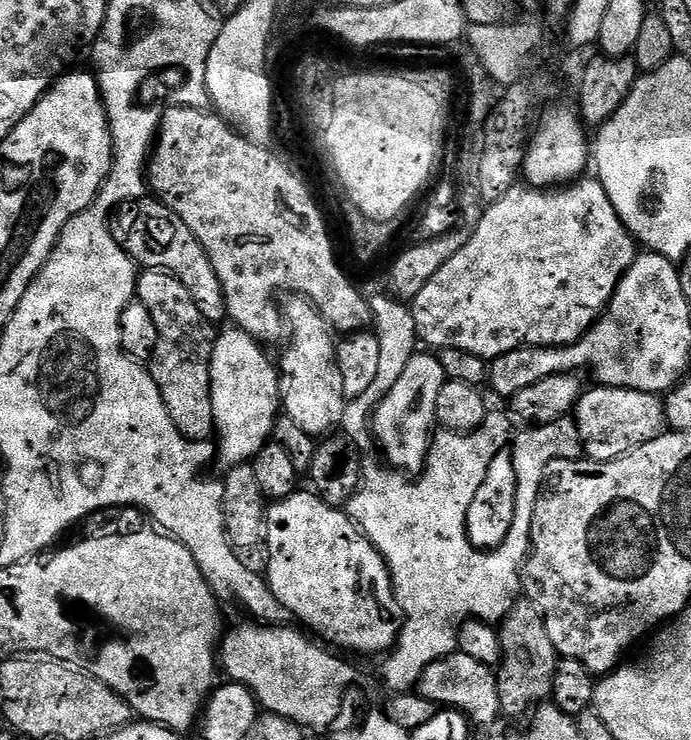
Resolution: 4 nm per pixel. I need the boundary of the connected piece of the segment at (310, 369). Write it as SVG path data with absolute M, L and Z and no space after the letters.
M303 298L289 300L292 301L288 305L286 303L283 305L282 315L290 336L292 332L293 340L289 342L284 357L278 360L278 368L282 373L280 377L282 412L283 415L294 418L294 422L298 422L298 426L302 426L306 434L320 438L331 433L335 429L332 427L337 427L346 403L345 394L340 388L340 371L336 365L337 341L332 340L330 325L325 322L311 300Z

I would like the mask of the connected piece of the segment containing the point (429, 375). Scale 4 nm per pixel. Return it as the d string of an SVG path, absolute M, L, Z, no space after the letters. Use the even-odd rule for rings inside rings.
M417 351L406 362L406 370L394 382L394 386L376 405L370 416L370 431L382 453L383 459L393 469L405 474L419 474L428 463L430 437L436 424L436 403L438 390L442 390L445 374L440 365L439 355ZM432 355L432 356L427 356Z

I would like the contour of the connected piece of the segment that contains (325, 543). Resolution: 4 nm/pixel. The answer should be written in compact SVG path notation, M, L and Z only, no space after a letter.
M297 490L293 492L291 496L287 496L285 500L275 501L268 509L268 571L266 573L266 579L270 590L274 594L274 598L278 598L278 602L284 607L285 613L292 615L293 612L293 614L301 620L299 623L303 625L309 633L319 637L321 641L327 642L329 645L337 644L337 646L332 645L337 649L349 648L352 652L385 651L384 653L387 653L389 649L401 639L402 624L398 619L396 593L392 590L392 575L388 573L386 562L380 557L379 550L364 537L363 532L357 528L356 523L348 517L347 511L339 508L331 508L330 505L320 499L319 496L313 494L311 491L308 492Z

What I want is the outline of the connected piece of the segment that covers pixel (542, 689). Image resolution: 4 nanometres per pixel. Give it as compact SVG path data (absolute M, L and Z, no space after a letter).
M526 598L517 599L508 615L499 621L500 662L498 665L498 694L503 715L527 717L541 702L553 695L558 653L550 634L546 634L539 610Z

